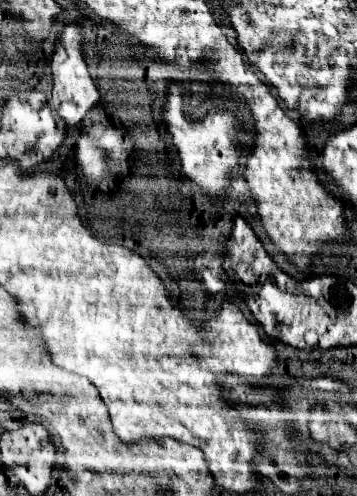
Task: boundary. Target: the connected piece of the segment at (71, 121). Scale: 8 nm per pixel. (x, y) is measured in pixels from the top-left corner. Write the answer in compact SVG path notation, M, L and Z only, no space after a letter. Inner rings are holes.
M80 22L66 24L60 38L54 44L54 54L50 58L50 68L52 68L52 78L54 78L50 106L58 108L58 114L62 116L62 120L68 126L78 124L86 116L86 112L100 100L100 94L90 78L88 64L82 56L82 40L84 40L82 38L82 24Z

